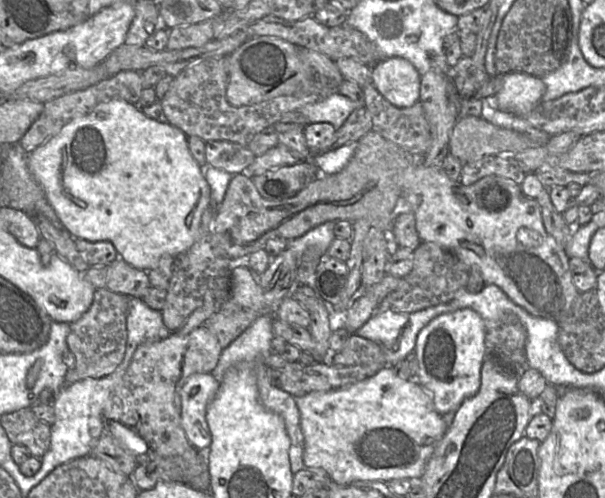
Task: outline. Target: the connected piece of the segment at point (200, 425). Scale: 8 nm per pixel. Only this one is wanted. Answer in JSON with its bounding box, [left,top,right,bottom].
[180,373,220,457]

